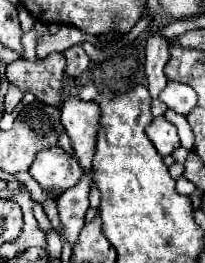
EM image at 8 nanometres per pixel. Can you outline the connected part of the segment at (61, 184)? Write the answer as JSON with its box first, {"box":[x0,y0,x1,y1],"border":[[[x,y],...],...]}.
{"box":[29,148,83,196],"border":[[[51,148],[37,154],[29,174],[39,182],[39,186],[47,192],[55,192],[61,196],[67,188],[77,184],[83,176],[83,170],[75,158],[63,152],[63,148]]]}

